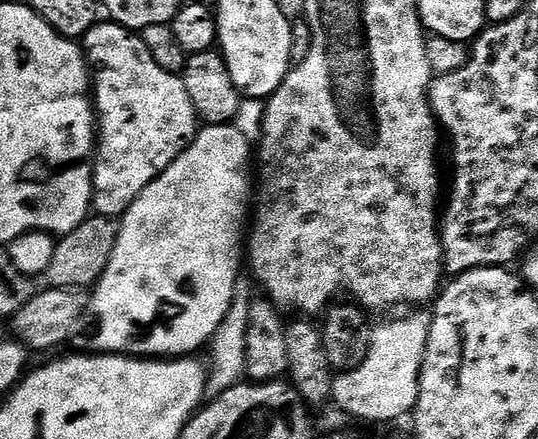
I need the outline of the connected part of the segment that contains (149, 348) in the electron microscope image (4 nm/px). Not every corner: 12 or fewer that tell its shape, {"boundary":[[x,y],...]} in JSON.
{"boundary":[[204,127],[123,213],[90,351],[187,358],[235,297],[252,145]]}

